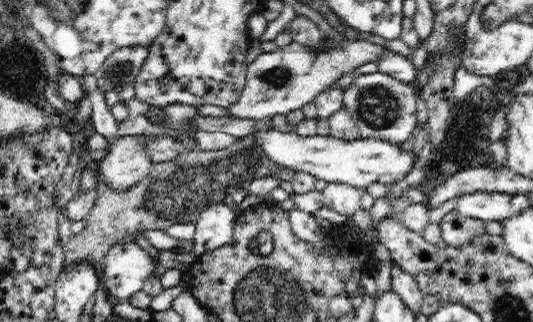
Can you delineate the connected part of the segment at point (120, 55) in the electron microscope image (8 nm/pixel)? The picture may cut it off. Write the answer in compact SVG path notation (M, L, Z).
M121 47L110 54L94 73L101 92L121 91L125 84L133 83L145 60L148 47Z

